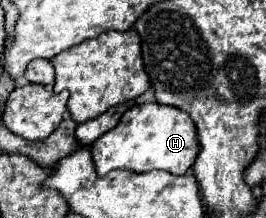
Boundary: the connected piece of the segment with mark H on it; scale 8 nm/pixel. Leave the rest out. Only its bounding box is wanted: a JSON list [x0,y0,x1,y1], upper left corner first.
[75,102,199,176]

